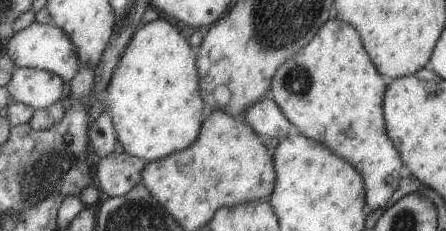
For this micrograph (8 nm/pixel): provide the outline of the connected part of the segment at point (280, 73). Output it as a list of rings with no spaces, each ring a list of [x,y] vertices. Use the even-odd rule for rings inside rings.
[[[335,17],[323,22],[314,38],[304,48],[300,48],[292,58],[288,58],[276,68],[268,92],[268,96],[278,105],[296,132],[327,146],[361,174],[365,188],[365,204],[372,210],[386,206],[388,198],[392,196],[401,179],[398,170],[403,165],[396,147],[390,142],[385,131],[382,103],[386,87],[381,74],[362,46],[357,30]]]

